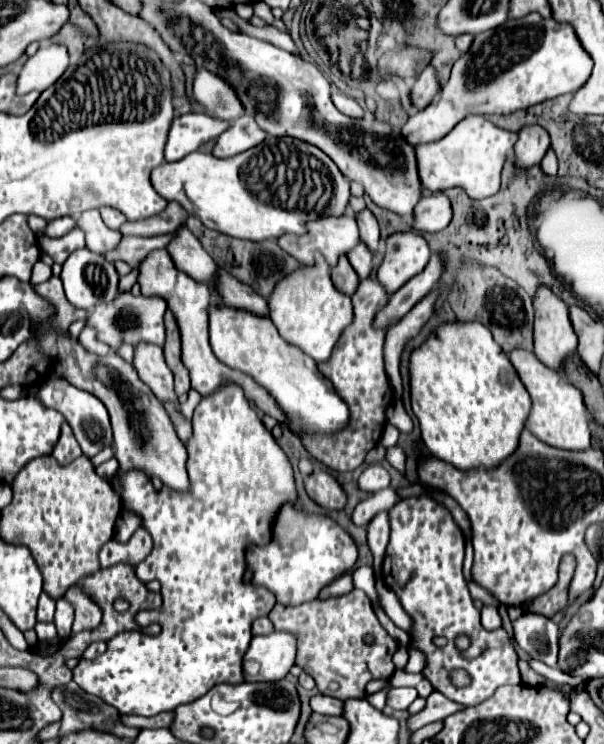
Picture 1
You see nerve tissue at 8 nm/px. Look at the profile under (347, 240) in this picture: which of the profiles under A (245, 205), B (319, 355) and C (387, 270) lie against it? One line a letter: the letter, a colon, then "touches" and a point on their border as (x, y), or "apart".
A: touches (311, 221)
B: touches (321, 258)
C: apart

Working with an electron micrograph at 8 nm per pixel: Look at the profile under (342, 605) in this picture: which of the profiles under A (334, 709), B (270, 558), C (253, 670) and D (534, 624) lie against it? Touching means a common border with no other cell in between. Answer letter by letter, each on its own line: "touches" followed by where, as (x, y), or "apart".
A: touches (331, 696)
B: touches (296, 605)
C: touches (297, 640)
D: apart

